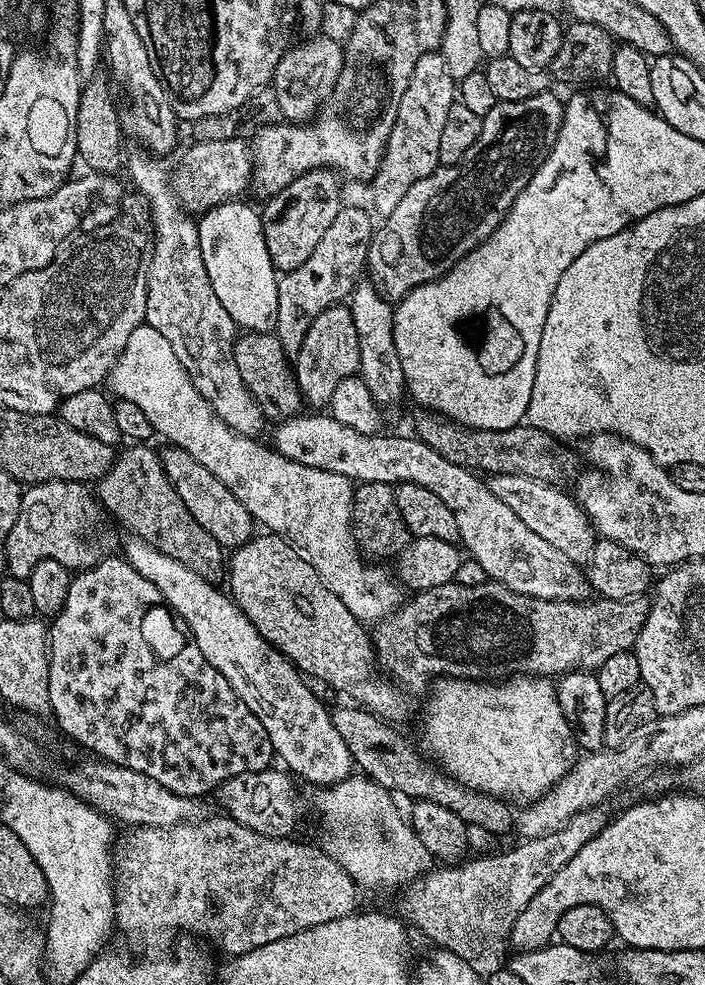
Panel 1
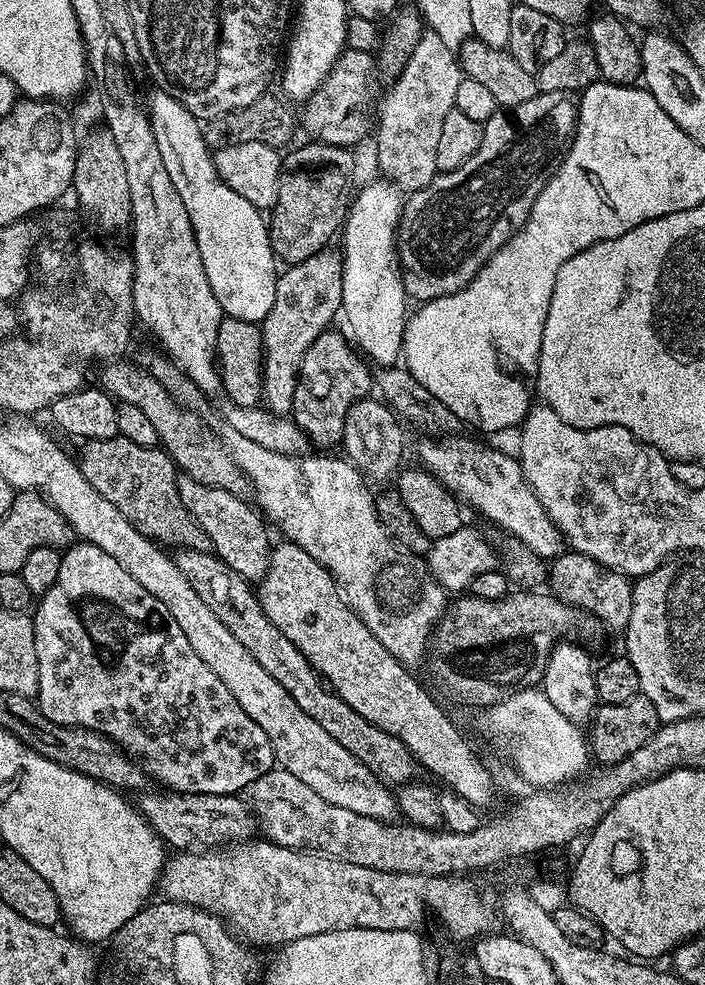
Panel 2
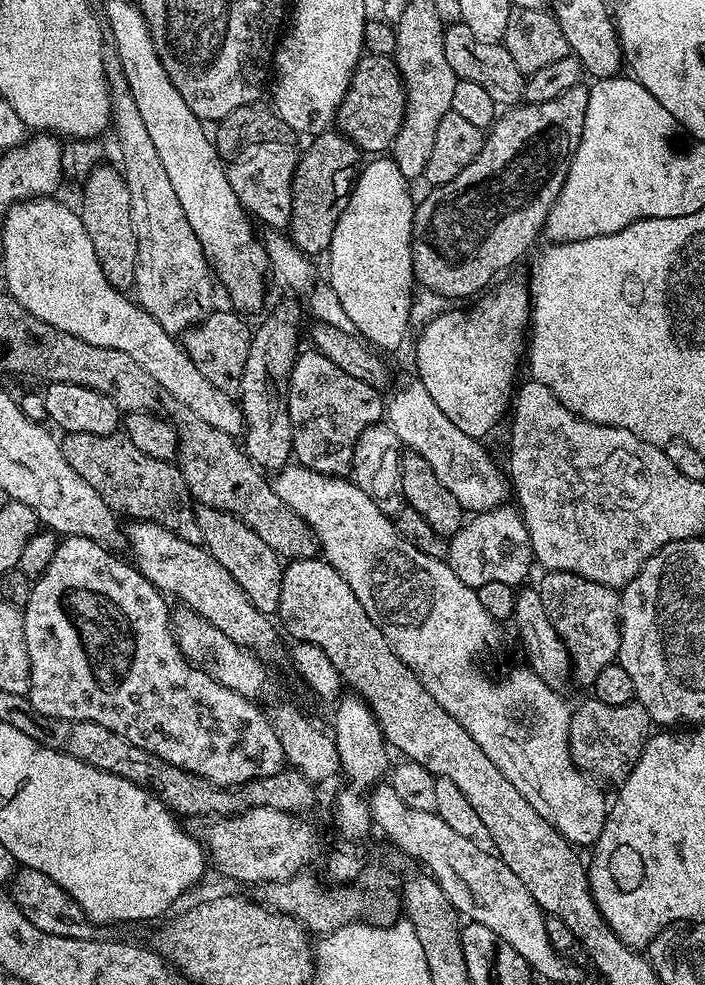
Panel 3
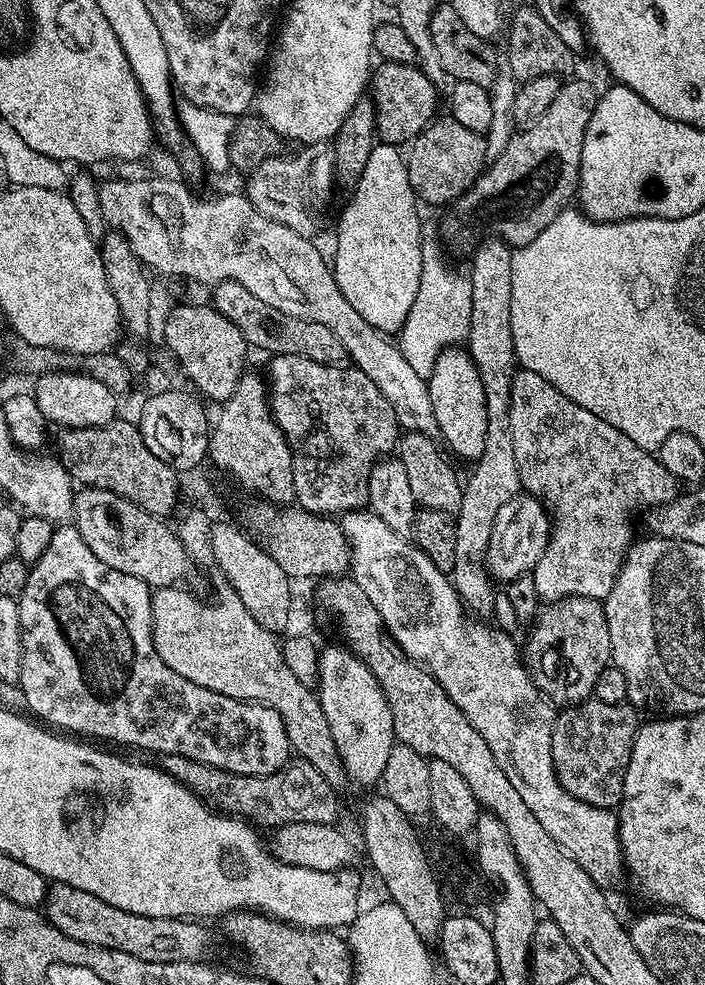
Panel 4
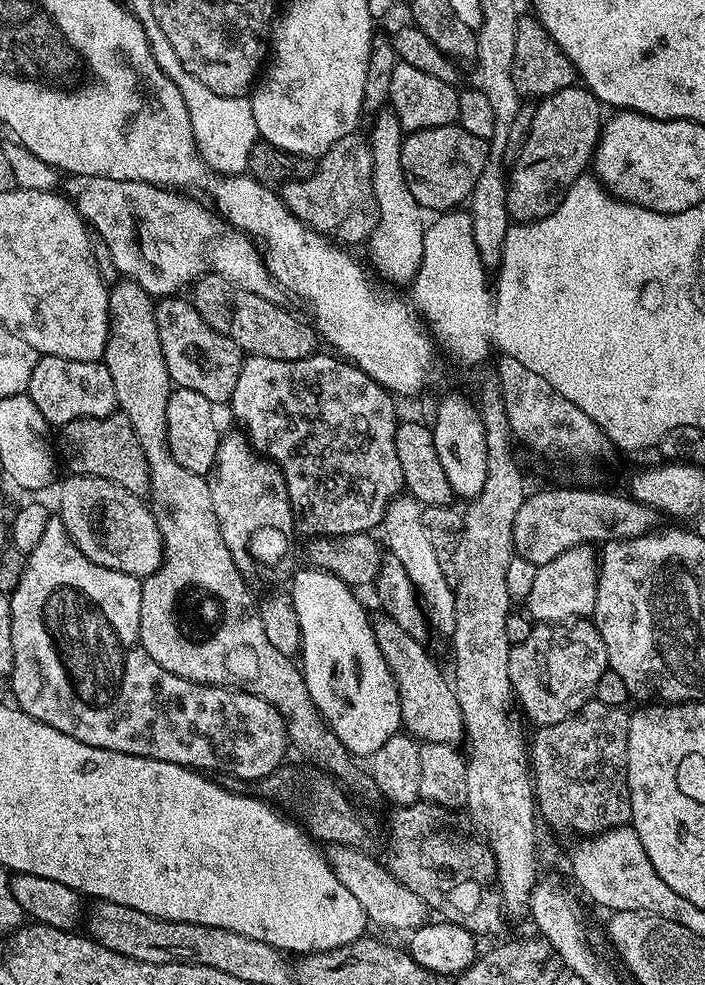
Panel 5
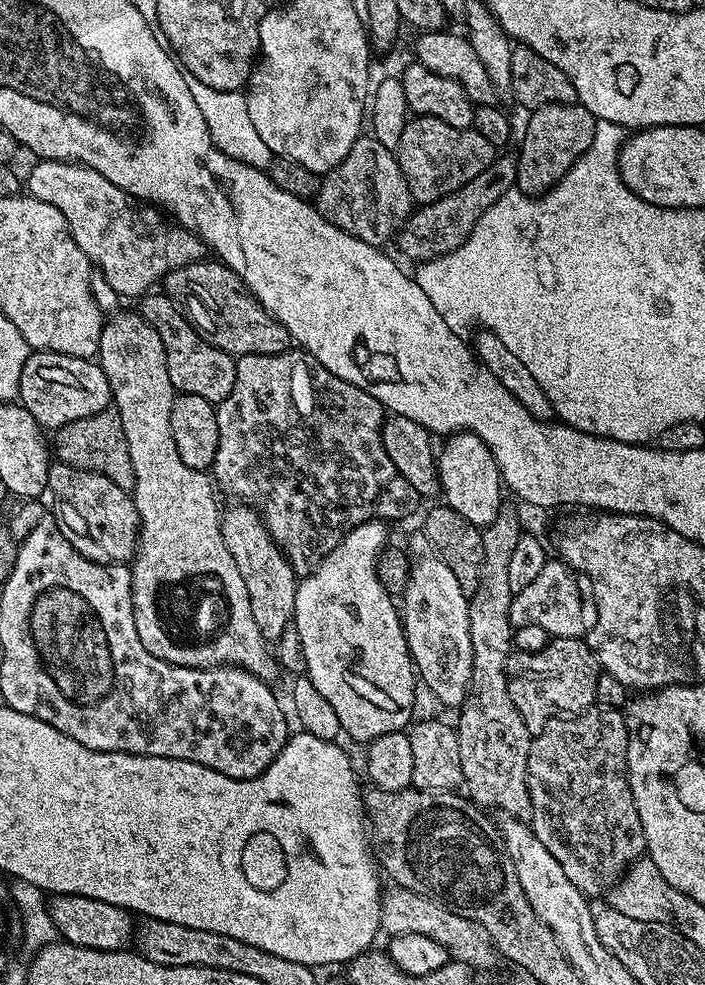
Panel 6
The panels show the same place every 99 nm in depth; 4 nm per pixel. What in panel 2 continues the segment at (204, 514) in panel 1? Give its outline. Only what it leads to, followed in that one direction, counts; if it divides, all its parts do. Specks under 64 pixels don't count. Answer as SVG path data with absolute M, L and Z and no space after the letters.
M183 474L177 475L176 481L178 498L182 498L182 506L186 506L194 522L198 522L202 530L206 530L206 538L210 538L212 551L244 580L263 580L270 563L270 543L268 544L268 532L264 529L265 517L251 503L248 505L249 501L243 496L235 496L226 490L194 482L194 478Z

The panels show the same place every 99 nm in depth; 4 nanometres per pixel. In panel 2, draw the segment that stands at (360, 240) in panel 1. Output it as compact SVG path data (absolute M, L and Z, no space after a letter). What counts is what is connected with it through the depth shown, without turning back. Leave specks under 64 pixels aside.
M325 250L306 258L300 264L285 267L276 278L274 306L262 322L262 346L264 347L264 367L262 369L262 404L275 416L287 417L292 411L294 394L300 381L302 358L310 346L323 332L329 331L331 322L342 308L342 266L344 265L339 251Z

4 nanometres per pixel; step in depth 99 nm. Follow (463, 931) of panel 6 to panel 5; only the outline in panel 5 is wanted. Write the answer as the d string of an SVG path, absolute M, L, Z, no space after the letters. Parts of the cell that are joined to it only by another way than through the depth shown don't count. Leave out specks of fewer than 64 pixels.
M329 843L326 855L334 874L342 882L342 886L346 886L350 894L358 898L369 921L380 928L393 928L396 932L404 932L403 934L423 926L430 916L428 905L422 902L422 898L418 898L418 894L414 894L414 890L398 882L398 878L394 878L394 874L381 861L379 864L374 857L360 851L364 850L350 844Z

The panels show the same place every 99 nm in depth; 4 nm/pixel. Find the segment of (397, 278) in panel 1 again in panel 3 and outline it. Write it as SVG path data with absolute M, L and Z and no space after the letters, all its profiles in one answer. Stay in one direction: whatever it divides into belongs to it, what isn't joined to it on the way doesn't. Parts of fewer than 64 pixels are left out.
M577 86L550 102L524 102L509 107L505 111L508 113L505 116L503 113L485 135L478 158L474 158L454 182L433 187L432 193L421 204L419 201L415 205L412 213L412 274L421 289L438 294L448 302L464 300L467 296L479 297L503 268L510 267L527 252L536 235L539 237L543 233L548 211L566 182L568 167L586 122L587 105L588 88Z

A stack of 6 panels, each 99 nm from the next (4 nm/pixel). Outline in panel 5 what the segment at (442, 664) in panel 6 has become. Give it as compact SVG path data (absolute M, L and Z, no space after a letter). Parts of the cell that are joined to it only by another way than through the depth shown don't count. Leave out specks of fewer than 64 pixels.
M407 494L393 496L388 504L382 525L383 543L390 551L391 559L402 562L402 568L410 574L417 593L426 609L426 620L444 635L451 637L456 622L456 594L453 581L444 577L445 565L440 563L434 546L430 546L430 538L426 538L426 529L422 526L422 510L425 505L420 504L414 497Z

